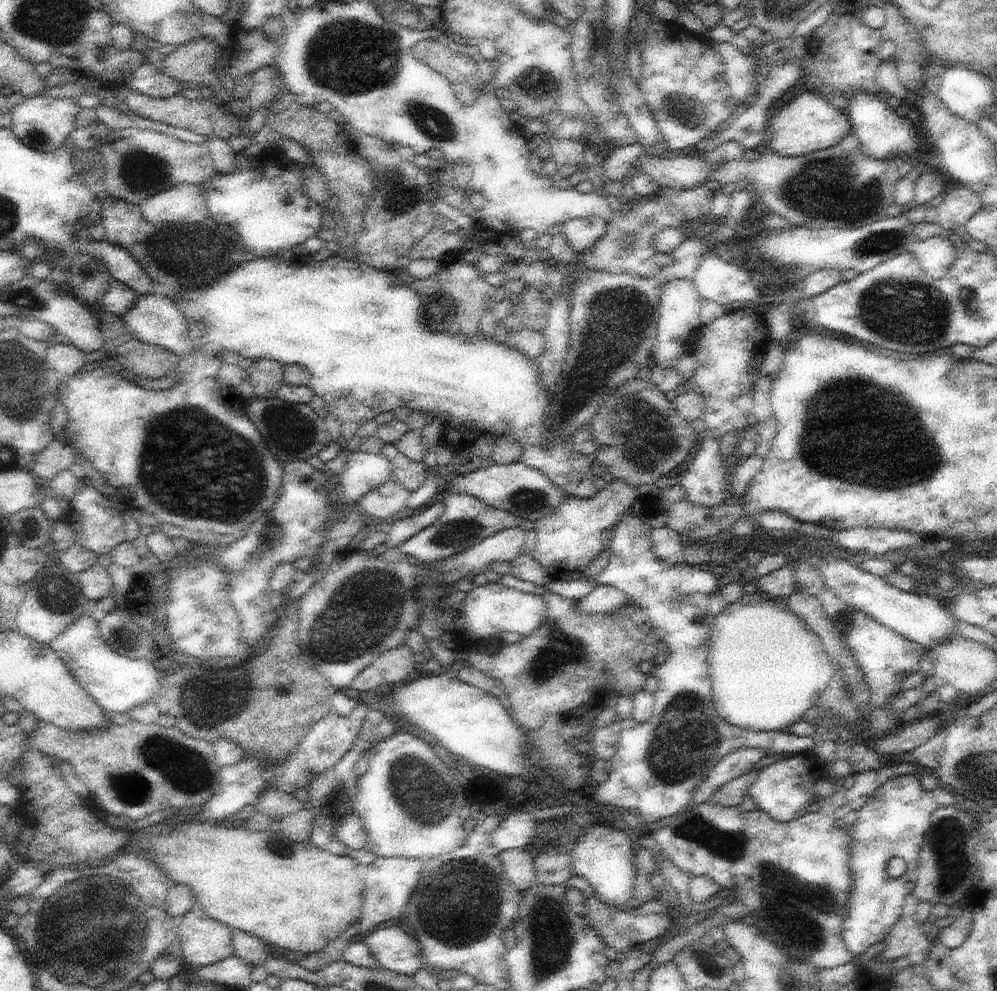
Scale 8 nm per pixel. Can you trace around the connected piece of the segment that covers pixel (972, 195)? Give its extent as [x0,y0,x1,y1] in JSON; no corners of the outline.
[937,184,980,232]

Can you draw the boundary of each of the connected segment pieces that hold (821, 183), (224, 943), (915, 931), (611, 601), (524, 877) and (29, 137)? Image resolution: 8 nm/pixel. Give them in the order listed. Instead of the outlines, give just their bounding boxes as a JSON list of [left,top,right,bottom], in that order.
[[632,133,916,229],[177,903,234,968],[877,894,933,965],[578,584,632,613],[499,847,539,891],[12,98,80,152]]

